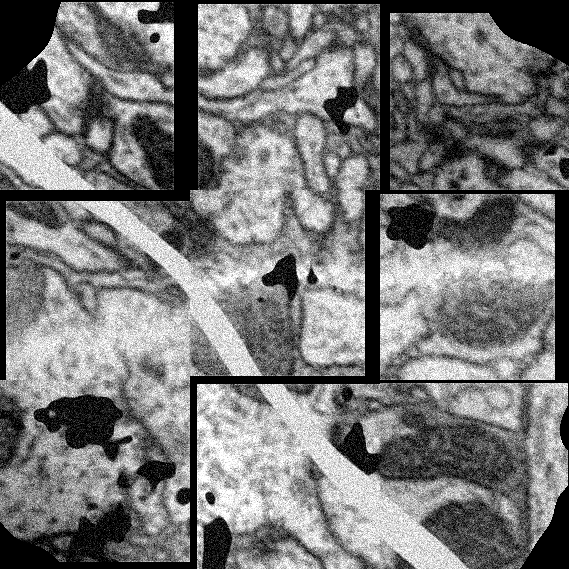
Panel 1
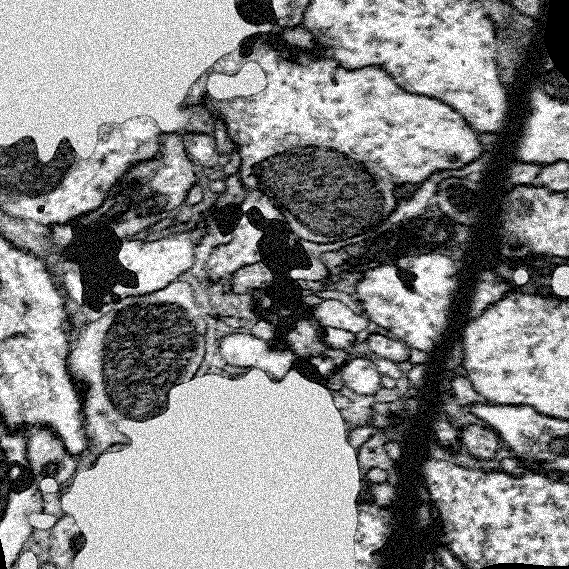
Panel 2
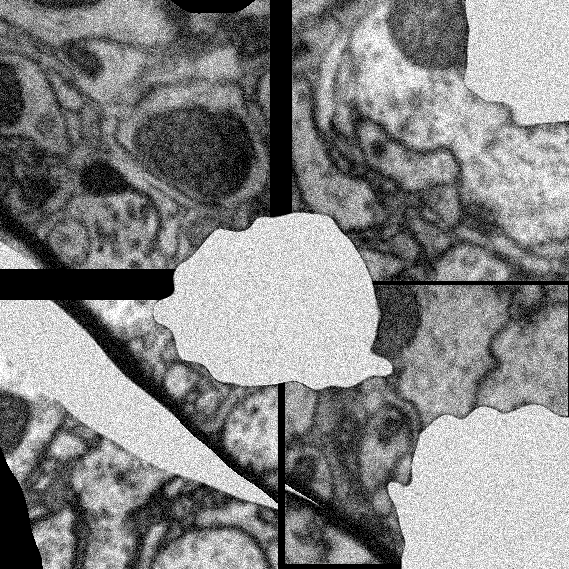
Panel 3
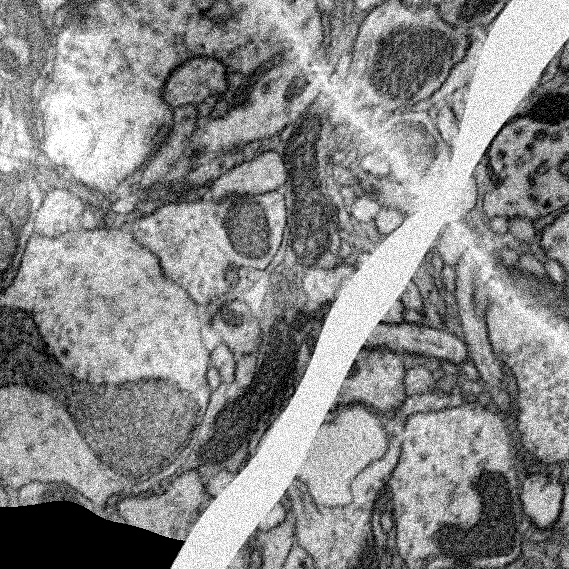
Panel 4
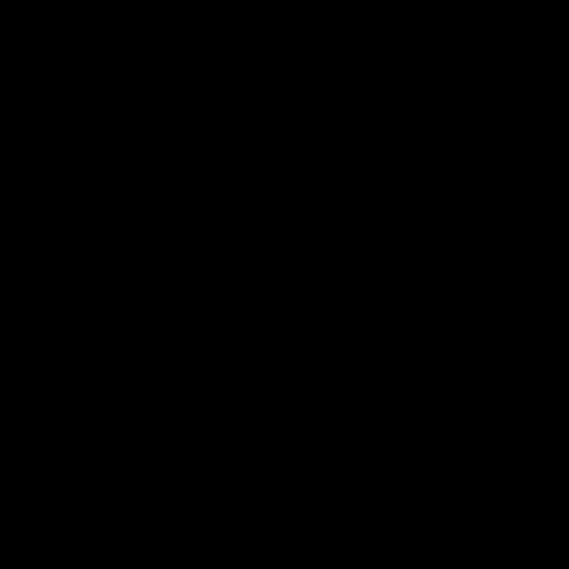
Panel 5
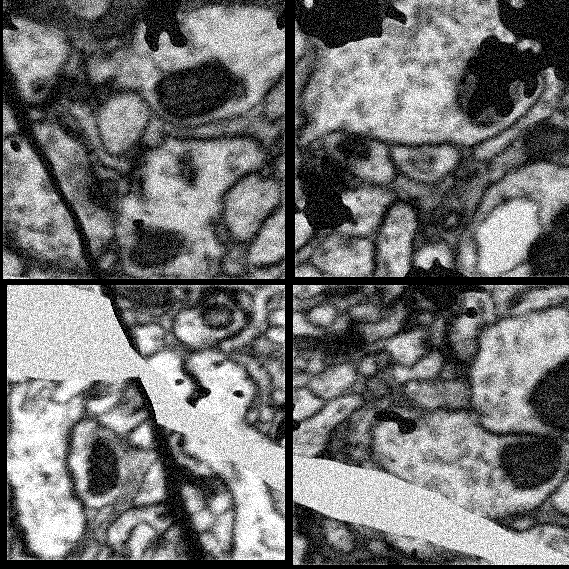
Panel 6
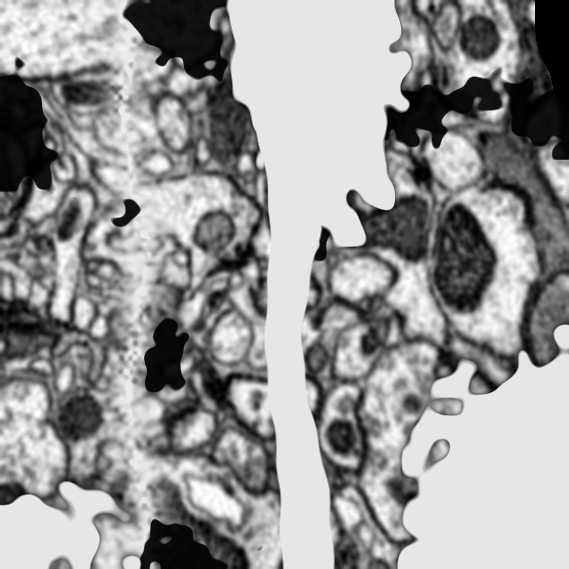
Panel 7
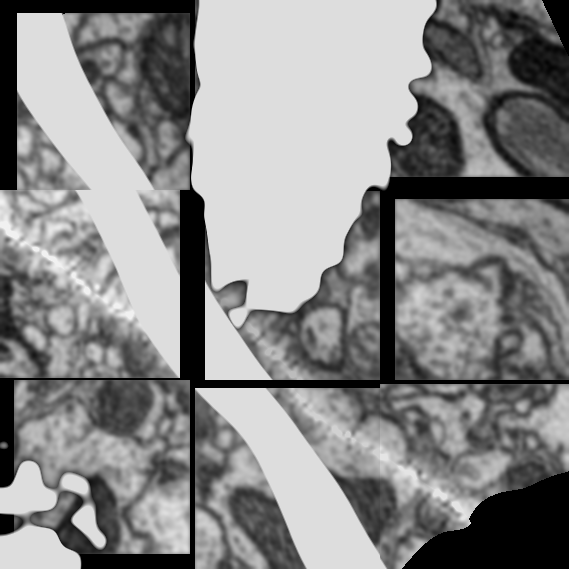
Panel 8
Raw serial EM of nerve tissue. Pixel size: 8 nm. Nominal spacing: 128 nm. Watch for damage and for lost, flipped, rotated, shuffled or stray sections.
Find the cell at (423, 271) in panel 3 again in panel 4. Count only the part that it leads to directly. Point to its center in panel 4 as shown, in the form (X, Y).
(194, 249)

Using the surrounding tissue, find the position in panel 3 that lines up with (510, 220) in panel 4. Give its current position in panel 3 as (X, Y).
(131, 335)

